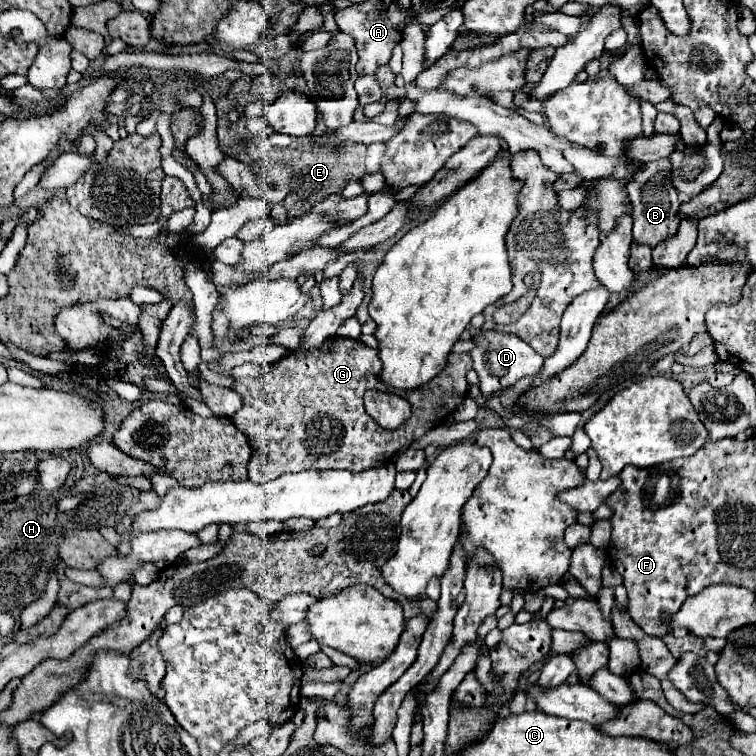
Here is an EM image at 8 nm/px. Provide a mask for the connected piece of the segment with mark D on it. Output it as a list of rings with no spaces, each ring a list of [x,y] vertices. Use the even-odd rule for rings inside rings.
[[[480,330],[476,336],[472,336],[472,342],[474,342],[474,348],[470,350],[470,356],[474,362],[474,370],[480,378],[480,392],[484,398],[490,398],[498,390],[512,386],[524,376],[536,374],[544,364],[544,358],[538,356],[538,352],[530,344],[522,342],[514,334],[496,332],[496,330]]]

